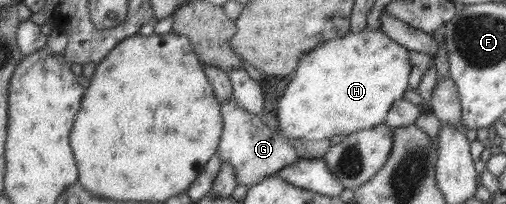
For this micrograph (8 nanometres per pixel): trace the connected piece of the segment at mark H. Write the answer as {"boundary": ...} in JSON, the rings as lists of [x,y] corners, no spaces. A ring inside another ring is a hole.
{"boundary":[[[365,27],[361,32],[349,31],[339,40],[325,42],[313,52],[305,54],[297,66],[295,78],[289,82],[287,90],[283,90],[275,112],[278,118],[277,130],[290,141],[303,138],[305,140],[330,139],[337,134],[351,134],[361,130],[369,130],[386,121],[389,109],[396,100],[403,99],[405,90],[409,88],[409,50],[391,40],[379,28],[371,30]]]}

